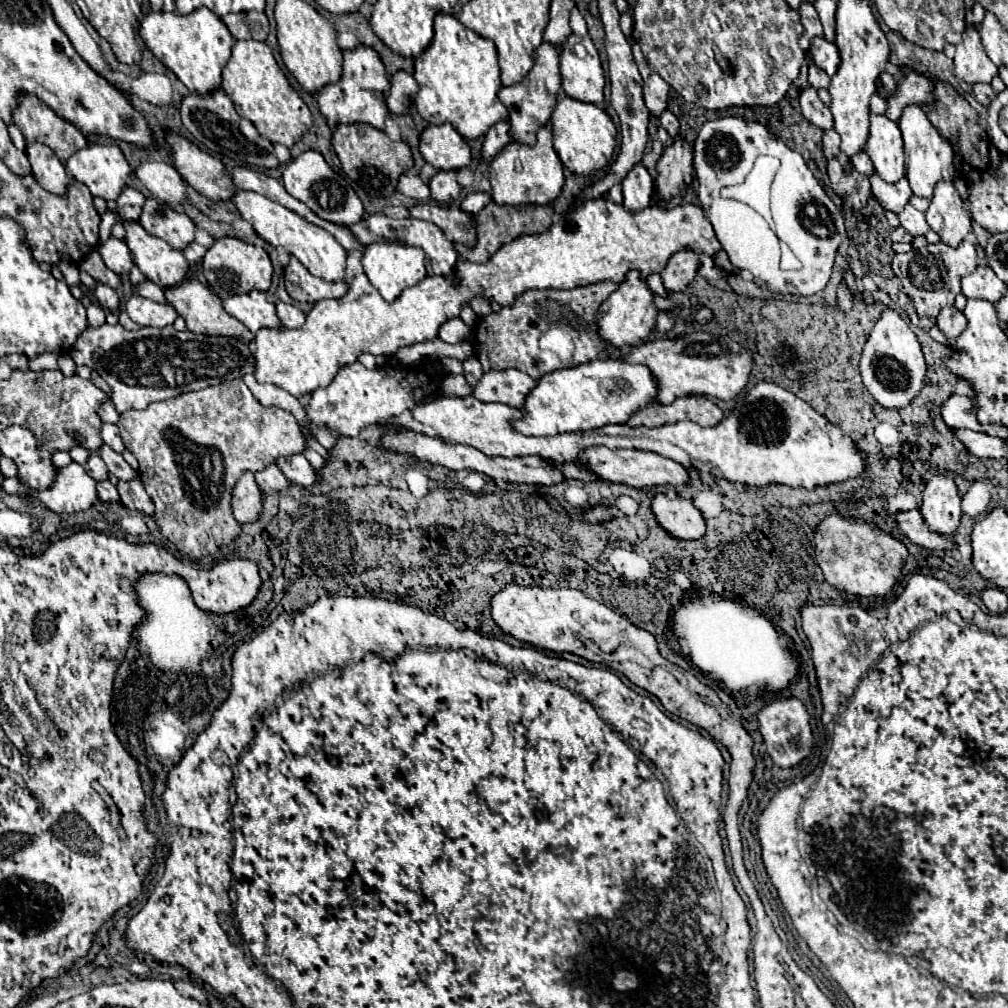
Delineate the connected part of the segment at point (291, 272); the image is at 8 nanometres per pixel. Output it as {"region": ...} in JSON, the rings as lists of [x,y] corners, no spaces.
{"region":[[[290,257],[284,269],[284,283],[288,295],[300,303],[316,303],[320,299],[340,299],[348,291],[348,285],[344,281],[326,283],[324,279],[314,277],[296,257]]]}

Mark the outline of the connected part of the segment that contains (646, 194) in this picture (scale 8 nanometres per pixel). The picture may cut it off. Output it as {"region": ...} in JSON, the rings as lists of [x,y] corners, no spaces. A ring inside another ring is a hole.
{"region":[[[634,165],[622,179],[622,207],[630,213],[638,213],[652,203],[654,181],[644,165]]]}

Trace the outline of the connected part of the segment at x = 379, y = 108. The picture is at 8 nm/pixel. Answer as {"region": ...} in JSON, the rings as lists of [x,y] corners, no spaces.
{"region":[[[366,45],[344,51],[344,71],[340,81],[326,85],[318,93],[318,109],[330,127],[340,123],[368,123],[376,129],[384,129],[384,121],[390,115],[386,107],[386,93],[390,89],[390,79],[384,69],[380,55]]]}

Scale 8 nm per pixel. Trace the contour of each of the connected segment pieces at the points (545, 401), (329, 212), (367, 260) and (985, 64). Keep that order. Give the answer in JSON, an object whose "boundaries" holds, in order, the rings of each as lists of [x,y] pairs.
{"boundaries":[[[[620,357],[588,361],[576,367],[552,371],[542,379],[538,379],[538,387],[532,389],[532,393],[526,397],[526,403],[522,407],[524,419],[514,421],[514,429],[524,435],[558,435],[558,433],[570,433],[570,431],[598,429],[610,423],[626,423],[636,411],[656,403],[656,393],[658,393],[658,383],[646,365],[634,365]]],[[[304,151],[294,161],[290,161],[282,171],[282,181],[286,191],[294,199],[308,205],[316,215],[320,215],[326,221],[332,221],[338,225],[354,225],[364,217],[364,205],[358,199],[356,191],[344,181],[344,177],[340,177],[324,161],[324,157],[318,151]]],[[[372,243],[372,245],[368,245],[364,251],[364,257],[362,257],[362,265],[364,265],[364,273],[370,279],[370,283],[380,291],[380,295],[388,303],[398,299],[404,289],[414,287],[416,283],[420,283],[426,277],[424,253],[420,253],[420,249],[412,249],[412,247],[400,245],[400,243]]],[[[966,29],[962,43],[956,45],[954,75],[966,83],[990,83],[998,75],[996,65],[984,53],[980,35],[976,29]]]]}

